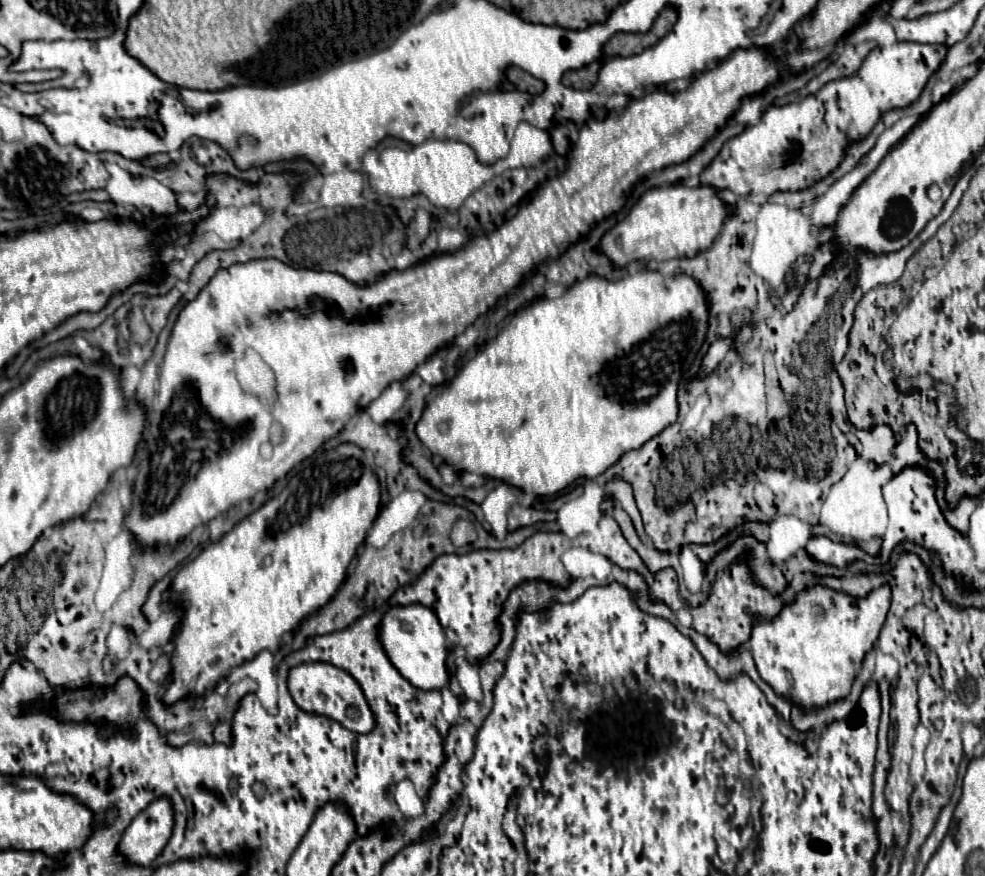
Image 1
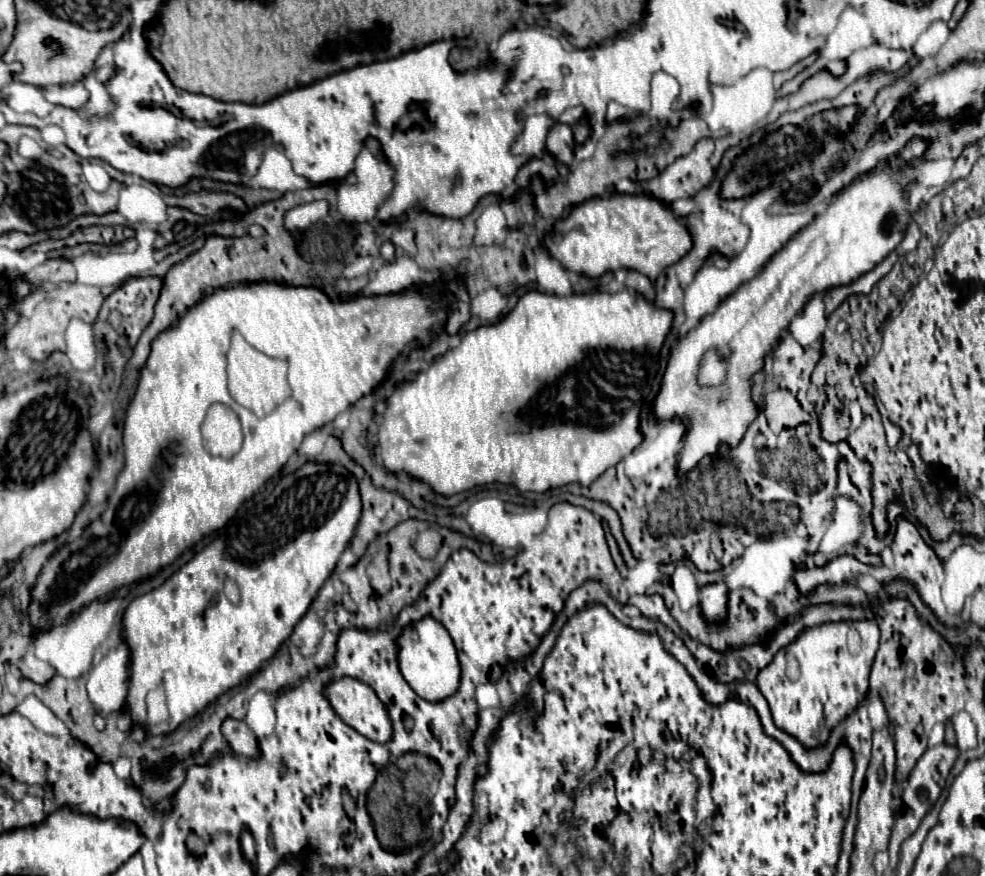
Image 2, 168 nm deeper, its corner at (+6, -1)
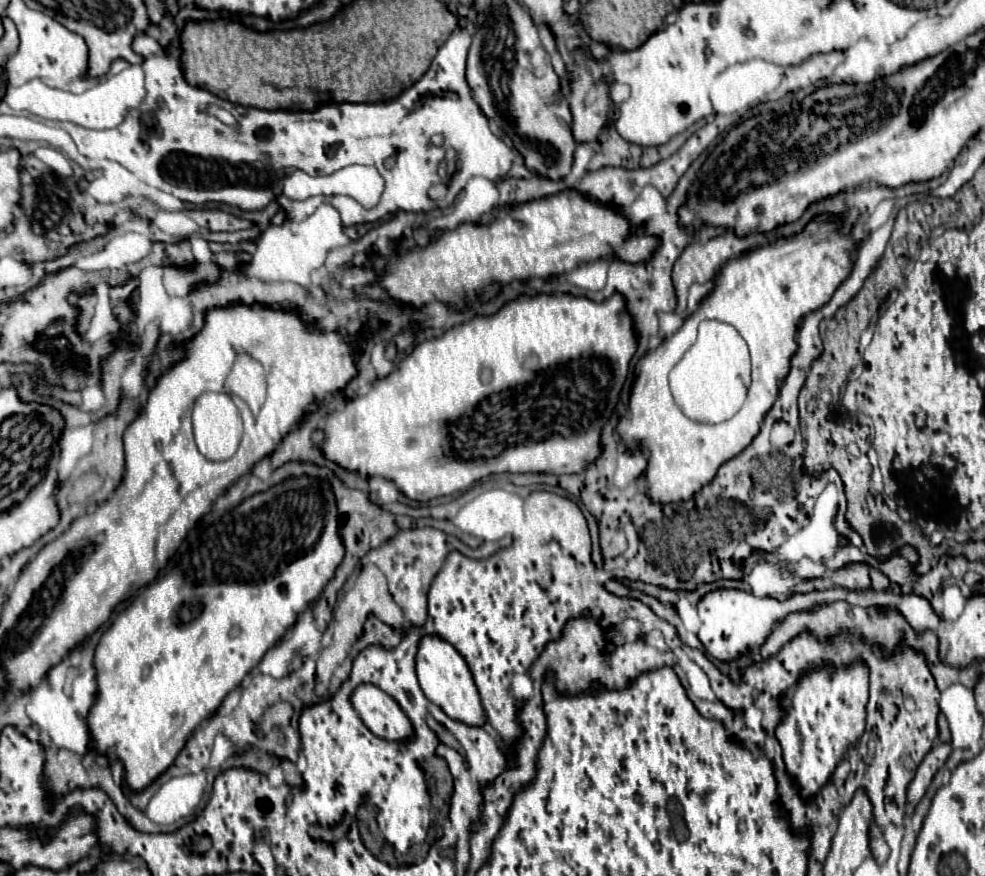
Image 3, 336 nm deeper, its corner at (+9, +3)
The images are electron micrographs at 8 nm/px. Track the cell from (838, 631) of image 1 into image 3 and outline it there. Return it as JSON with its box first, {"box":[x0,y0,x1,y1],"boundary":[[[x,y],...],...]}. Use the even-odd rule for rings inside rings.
{"box":[776,664,868,802],"boundary":[[[854,664],[848,668],[824,666],[800,678],[798,686],[782,698],[786,720],[776,728],[788,776],[798,786],[800,798],[810,802],[824,788],[836,766],[848,758],[850,746],[858,744],[866,728],[868,668]]]}

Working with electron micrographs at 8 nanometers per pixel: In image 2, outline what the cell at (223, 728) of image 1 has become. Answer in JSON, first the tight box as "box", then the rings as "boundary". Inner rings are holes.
{"box":[221,718,259,756],"boundary":[[[225,718],[221,724],[221,734],[233,752],[245,754],[245,756],[259,756],[257,736],[253,734],[253,730],[245,722]]]}

